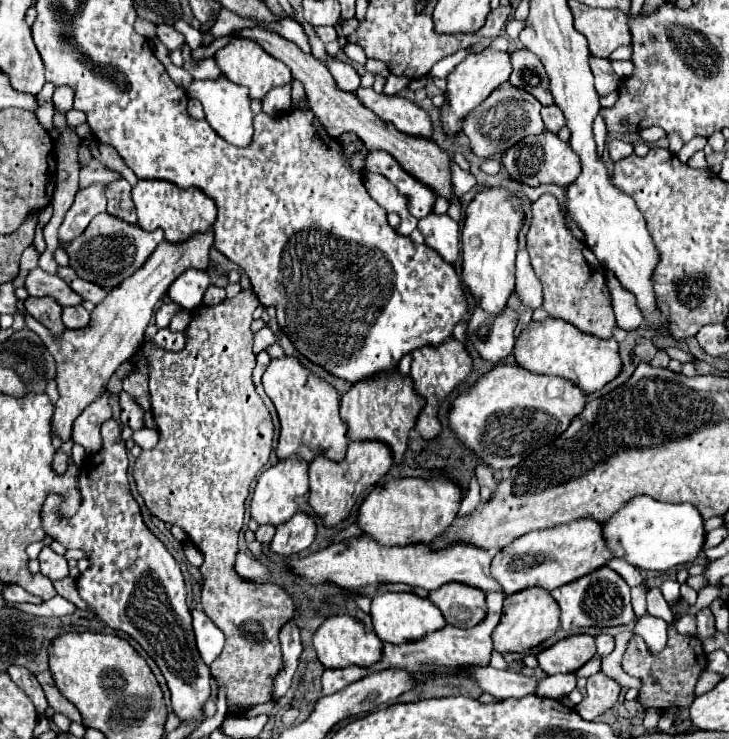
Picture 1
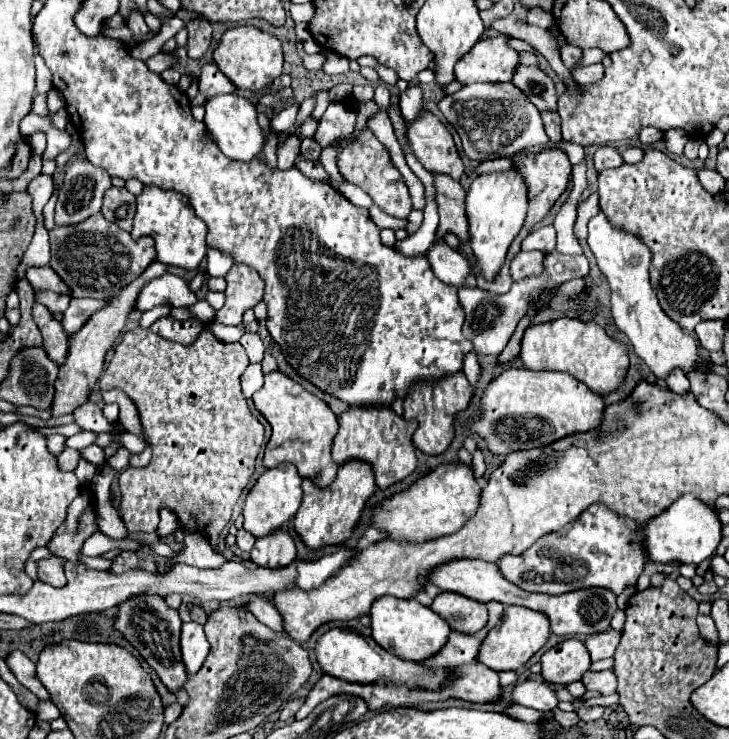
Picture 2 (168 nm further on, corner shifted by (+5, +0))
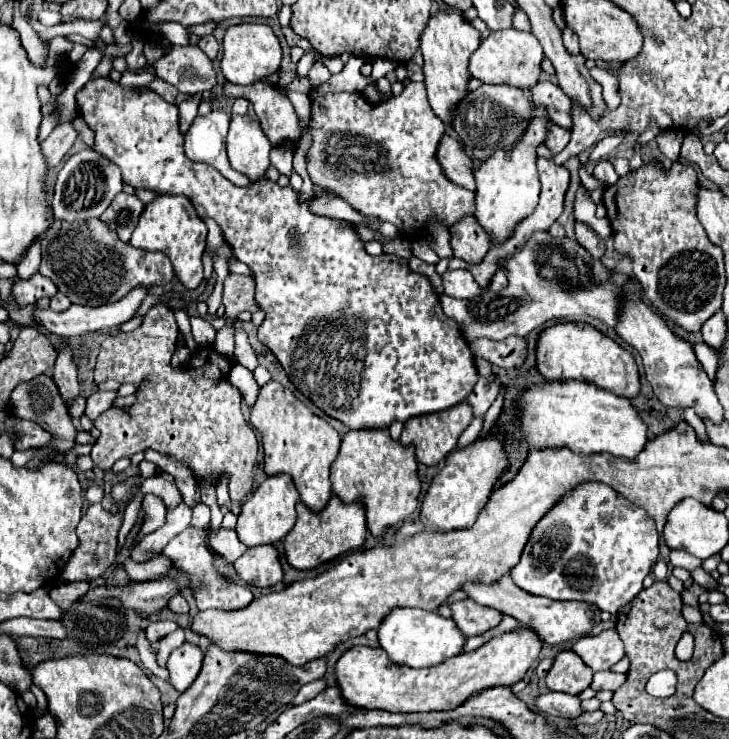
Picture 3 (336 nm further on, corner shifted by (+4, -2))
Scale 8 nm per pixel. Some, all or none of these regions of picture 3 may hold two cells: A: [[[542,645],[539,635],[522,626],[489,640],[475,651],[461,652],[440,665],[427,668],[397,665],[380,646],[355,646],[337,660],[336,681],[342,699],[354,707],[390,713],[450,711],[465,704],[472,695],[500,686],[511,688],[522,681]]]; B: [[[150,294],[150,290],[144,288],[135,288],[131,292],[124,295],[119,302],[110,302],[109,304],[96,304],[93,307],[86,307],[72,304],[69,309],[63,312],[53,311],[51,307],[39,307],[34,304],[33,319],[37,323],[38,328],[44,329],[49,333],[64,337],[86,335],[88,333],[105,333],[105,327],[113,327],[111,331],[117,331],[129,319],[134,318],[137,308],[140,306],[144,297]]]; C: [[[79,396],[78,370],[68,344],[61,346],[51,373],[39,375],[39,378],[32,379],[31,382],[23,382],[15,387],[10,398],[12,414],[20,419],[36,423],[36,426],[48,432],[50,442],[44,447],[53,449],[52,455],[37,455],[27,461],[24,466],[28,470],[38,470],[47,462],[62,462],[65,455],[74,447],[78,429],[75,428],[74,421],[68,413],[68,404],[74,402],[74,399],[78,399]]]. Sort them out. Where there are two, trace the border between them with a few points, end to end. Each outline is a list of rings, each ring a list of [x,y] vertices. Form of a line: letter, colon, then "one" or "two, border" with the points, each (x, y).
A: one
B: one
C: two, border (51, 373), (59, 396), (67, 406)

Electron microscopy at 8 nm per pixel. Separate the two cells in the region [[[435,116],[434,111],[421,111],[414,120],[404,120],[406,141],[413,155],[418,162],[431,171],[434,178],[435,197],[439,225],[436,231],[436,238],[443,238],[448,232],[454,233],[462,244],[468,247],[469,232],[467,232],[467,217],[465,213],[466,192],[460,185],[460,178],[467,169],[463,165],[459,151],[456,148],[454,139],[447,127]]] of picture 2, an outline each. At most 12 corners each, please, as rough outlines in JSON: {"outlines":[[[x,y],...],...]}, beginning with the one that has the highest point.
{"outlines":[[[432,110],[404,120],[408,148],[426,170],[460,180],[467,169]],[[432,172],[439,225],[468,247],[466,192],[459,180]]]}

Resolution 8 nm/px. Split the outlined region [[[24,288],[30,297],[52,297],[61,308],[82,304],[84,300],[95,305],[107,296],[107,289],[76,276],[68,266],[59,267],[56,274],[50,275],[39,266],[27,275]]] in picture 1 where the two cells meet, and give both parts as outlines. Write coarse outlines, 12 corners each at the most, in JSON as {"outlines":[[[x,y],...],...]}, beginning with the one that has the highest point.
{"outlines":[[[39,266],[24,285],[30,297],[52,297],[61,308],[84,301],[56,274]],[[68,266],[56,275],[82,299],[101,303],[107,289],[76,276]]]}

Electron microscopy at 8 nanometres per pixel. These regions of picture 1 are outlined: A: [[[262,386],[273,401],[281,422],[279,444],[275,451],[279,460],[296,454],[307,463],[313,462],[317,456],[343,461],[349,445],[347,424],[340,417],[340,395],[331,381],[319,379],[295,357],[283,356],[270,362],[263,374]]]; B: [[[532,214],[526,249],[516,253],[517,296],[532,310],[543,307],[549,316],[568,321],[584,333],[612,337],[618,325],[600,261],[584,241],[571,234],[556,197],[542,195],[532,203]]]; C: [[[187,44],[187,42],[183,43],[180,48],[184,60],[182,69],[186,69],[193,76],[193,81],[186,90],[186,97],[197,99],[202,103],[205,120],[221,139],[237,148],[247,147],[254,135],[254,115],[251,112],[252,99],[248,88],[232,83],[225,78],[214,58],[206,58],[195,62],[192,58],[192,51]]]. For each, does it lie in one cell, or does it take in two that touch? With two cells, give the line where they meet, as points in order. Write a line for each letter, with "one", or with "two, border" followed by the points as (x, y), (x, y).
A: one
B: two, border (526, 249), (532, 271), (542, 286), (543, 306)
C: two, border (222, 76), (212, 80), (193, 79)

